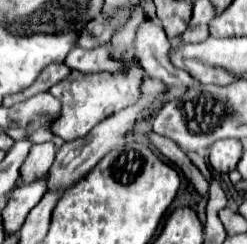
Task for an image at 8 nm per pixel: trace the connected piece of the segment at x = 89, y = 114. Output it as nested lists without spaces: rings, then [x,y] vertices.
[[[138,63],[124,67],[124,71],[110,73],[102,71],[96,75],[84,75],[79,71],[72,70],[66,79],[56,83],[50,89],[54,97],[62,101],[62,117],[56,121],[56,135],[64,141],[74,141],[90,133],[92,127],[96,127],[100,121],[110,117],[112,113],[134,105],[140,99],[140,85],[142,85],[142,69]]]

